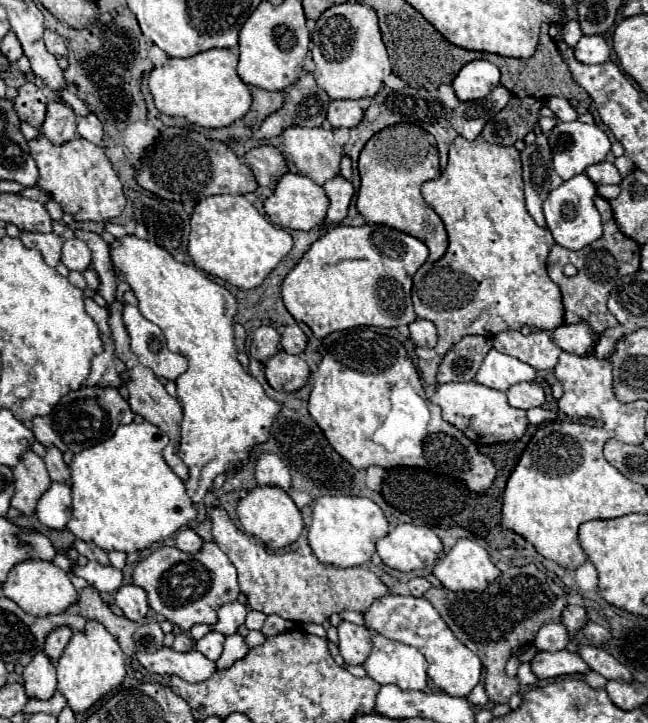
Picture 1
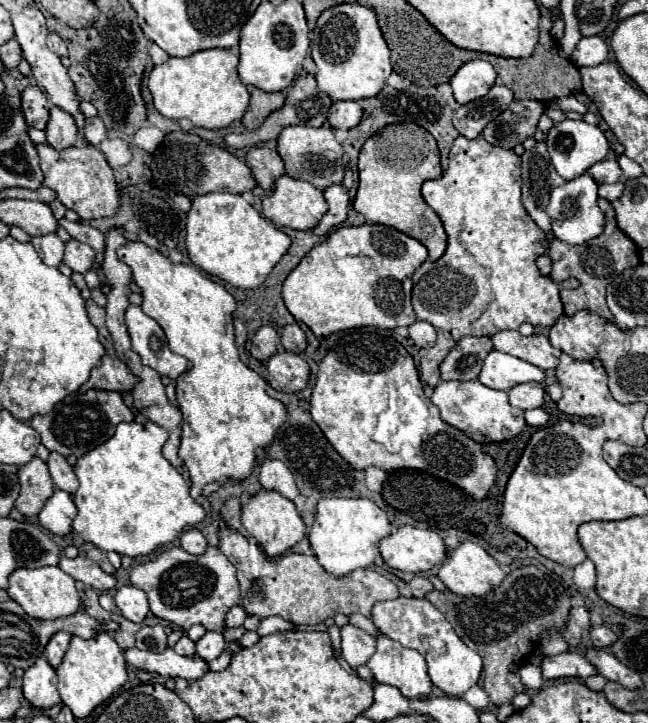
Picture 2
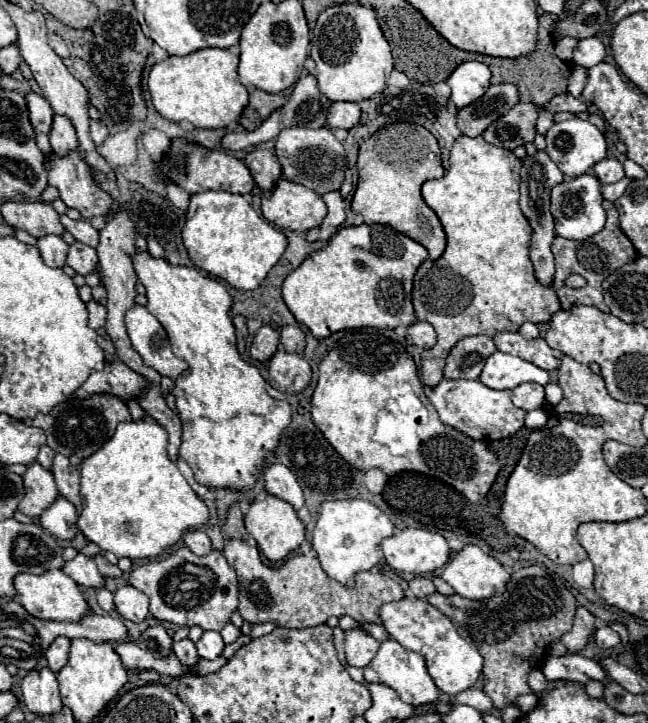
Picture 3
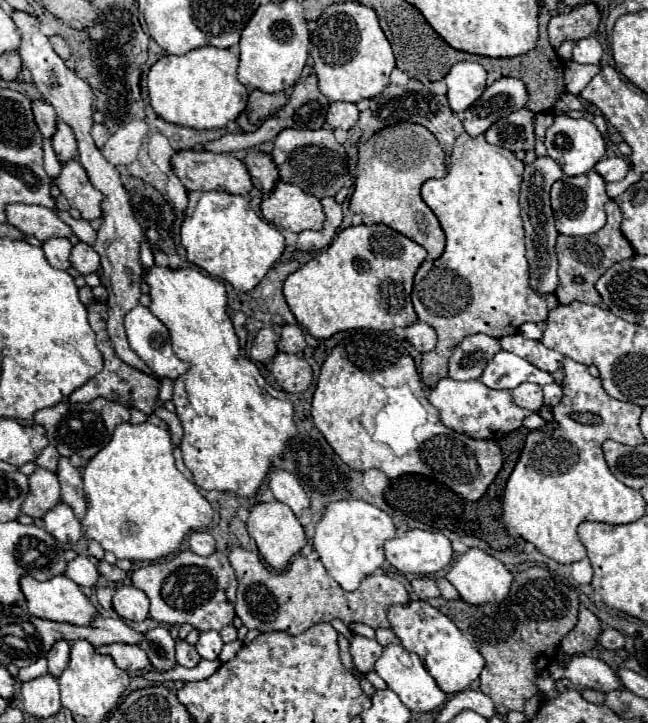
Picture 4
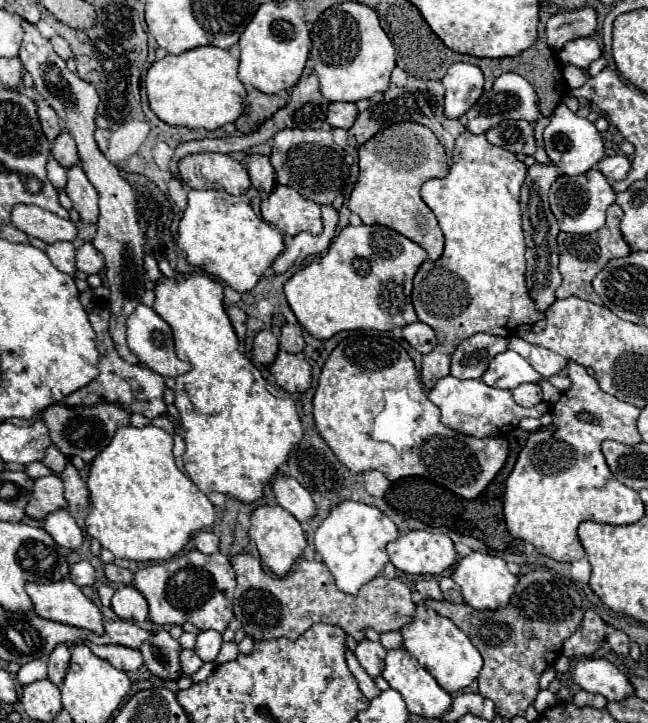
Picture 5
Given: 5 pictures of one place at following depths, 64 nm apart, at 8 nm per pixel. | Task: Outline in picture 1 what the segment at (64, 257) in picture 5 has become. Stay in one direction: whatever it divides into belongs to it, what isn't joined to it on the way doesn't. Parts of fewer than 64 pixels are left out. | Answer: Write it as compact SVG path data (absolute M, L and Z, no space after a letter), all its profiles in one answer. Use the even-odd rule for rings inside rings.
M22 232L20 240L26 248L38 250L48 266L56 266L60 260L60 250L62 250L62 238L54 232L42 234L42 232Z

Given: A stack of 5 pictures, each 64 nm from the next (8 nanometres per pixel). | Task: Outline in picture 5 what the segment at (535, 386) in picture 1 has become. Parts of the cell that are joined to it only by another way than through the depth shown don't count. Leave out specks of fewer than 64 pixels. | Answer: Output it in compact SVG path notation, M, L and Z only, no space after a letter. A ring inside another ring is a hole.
M520 384L512 390L512 396L520 406L532 408L542 402L542 388L538 384Z

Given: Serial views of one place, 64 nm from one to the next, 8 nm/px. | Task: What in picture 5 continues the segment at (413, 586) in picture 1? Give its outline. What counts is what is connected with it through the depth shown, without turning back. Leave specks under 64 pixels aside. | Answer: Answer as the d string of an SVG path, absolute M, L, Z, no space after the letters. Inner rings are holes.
M424 578L420 582L416 582L416 590L418 594L428 600L428 598L436 598L436 600L442 600L442 592L438 588L438 582L434 578Z

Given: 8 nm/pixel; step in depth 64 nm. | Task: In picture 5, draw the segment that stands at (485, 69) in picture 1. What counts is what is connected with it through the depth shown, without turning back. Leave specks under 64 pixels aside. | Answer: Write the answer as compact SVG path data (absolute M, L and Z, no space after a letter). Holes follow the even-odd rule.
M456 62L442 78L446 86L444 112L450 118L460 118L484 92L484 74L478 66Z

